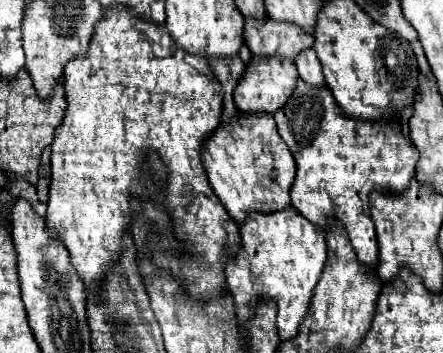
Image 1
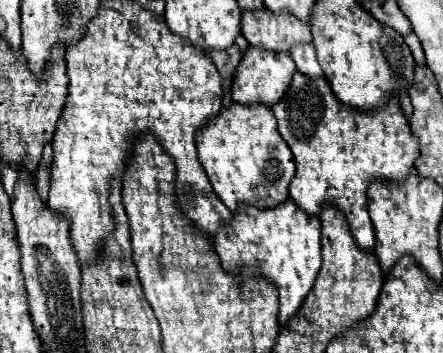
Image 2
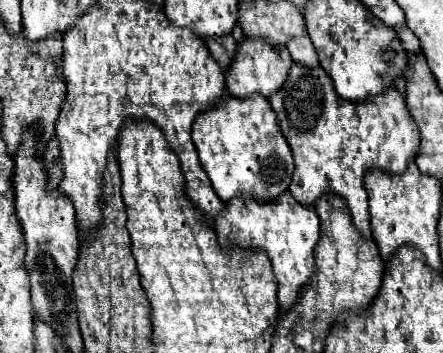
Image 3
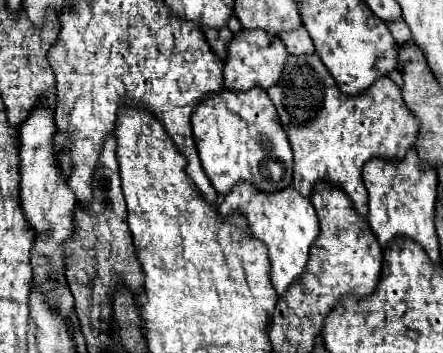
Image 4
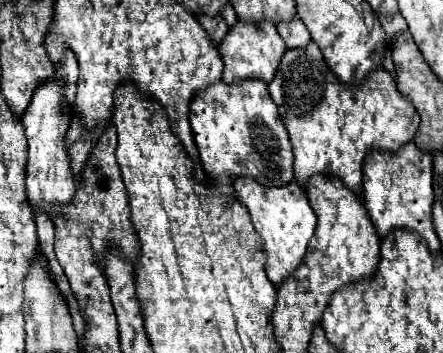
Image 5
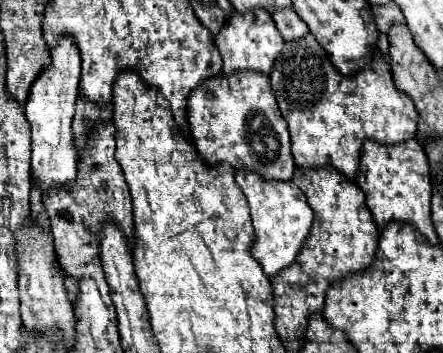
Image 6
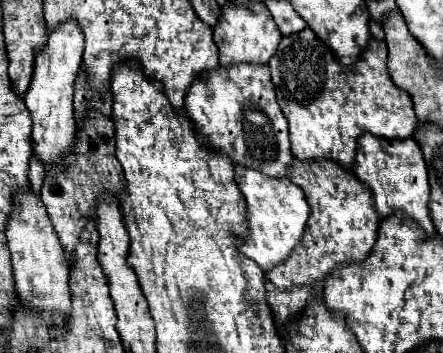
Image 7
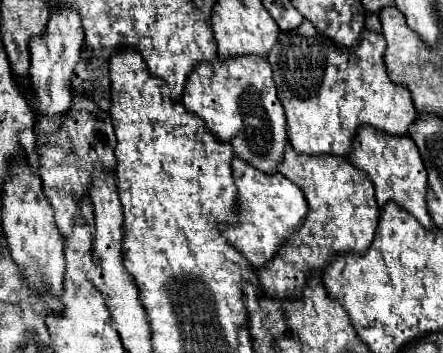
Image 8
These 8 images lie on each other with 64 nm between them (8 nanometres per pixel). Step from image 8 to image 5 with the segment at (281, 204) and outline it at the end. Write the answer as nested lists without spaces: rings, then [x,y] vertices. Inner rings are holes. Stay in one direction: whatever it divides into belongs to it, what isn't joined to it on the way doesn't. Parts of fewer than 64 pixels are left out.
[[[242,176],[234,180],[234,188],[238,200],[242,200],[248,206],[256,232],[262,236],[266,274],[270,282],[276,282],[278,286],[282,278],[286,278],[288,272],[292,272],[300,264],[300,260],[304,260],[308,240],[314,236],[316,214],[308,204],[306,192],[294,180],[284,186],[264,186],[256,182],[252,176]]]

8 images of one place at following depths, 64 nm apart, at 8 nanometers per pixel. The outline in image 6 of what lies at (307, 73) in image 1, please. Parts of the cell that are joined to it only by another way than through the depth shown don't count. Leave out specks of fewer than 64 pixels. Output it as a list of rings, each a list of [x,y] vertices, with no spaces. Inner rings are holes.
[[[284,8],[284,10],[278,10],[278,12],[272,12],[272,18],[274,18],[276,28],[280,30],[284,40],[298,40],[300,36],[308,34],[306,22],[292,8]]]

